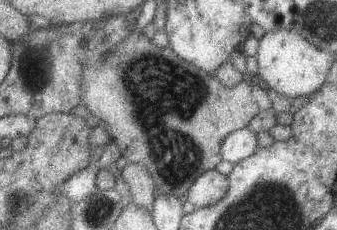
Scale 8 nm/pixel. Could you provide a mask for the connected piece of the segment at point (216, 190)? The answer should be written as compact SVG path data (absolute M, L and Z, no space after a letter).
M211 170L195 182L188 199L196 208L211 207L223 201L229 195L231 188L229 175L224 175L218 170Z

